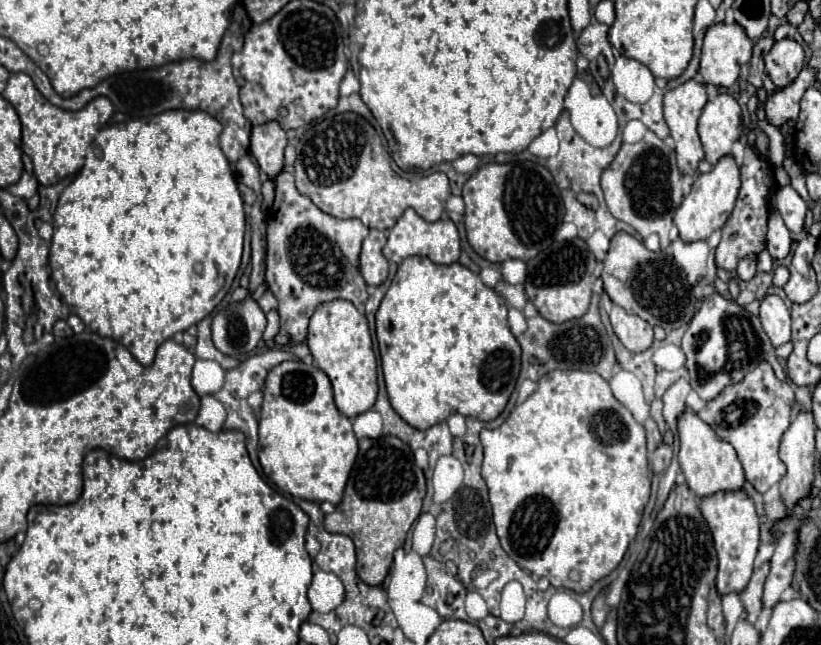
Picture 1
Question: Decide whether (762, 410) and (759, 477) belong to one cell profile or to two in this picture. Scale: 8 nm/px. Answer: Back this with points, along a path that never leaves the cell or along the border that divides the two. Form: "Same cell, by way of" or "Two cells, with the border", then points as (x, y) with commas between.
Same cell, by way of (762, 444)

